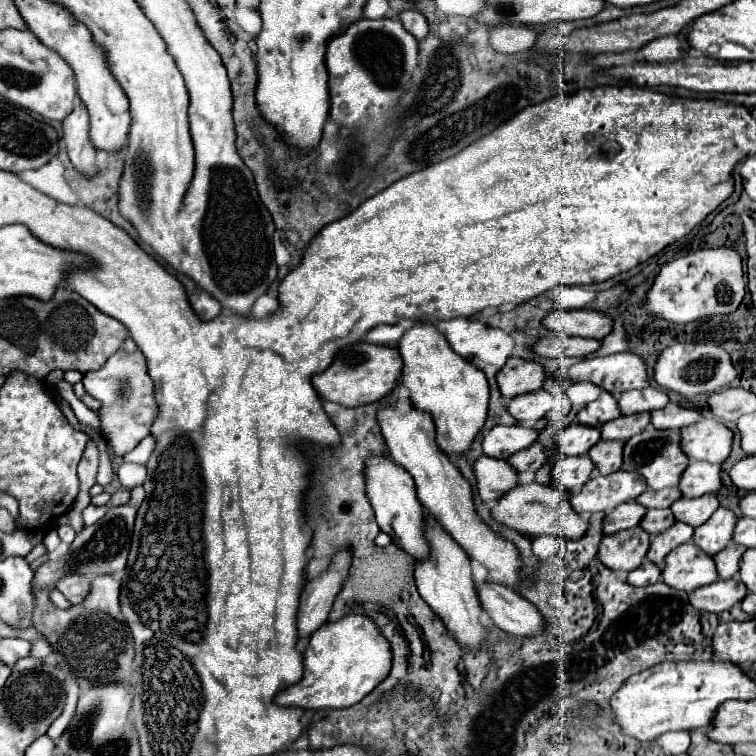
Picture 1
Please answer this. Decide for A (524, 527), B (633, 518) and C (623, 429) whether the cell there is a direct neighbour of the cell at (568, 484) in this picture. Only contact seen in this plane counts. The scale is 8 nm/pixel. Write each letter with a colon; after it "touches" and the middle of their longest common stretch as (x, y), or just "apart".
A: touches (560, 489)
B: apart
C: apart

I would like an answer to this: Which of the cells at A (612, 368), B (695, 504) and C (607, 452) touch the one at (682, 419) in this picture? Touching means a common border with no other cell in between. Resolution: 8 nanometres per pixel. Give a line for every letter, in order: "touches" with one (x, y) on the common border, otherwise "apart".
A: apart
B: apart
C: apart

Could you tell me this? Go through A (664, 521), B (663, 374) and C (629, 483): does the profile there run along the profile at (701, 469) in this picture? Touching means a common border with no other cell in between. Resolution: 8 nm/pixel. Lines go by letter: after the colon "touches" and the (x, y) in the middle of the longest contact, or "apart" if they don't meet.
A: apart
B: apart
C: apart

